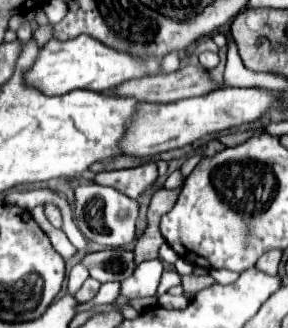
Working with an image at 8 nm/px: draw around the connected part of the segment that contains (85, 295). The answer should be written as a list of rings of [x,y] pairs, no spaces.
[[[89,278],[83,286],[81,286],[81,290],[75,294],[75,298],[79,300],[79,302],[91,302],[93,298],[95,298],[95,294],[97,294],[97,290],[99,290],[99,282],[95,282],[93,278]]]

